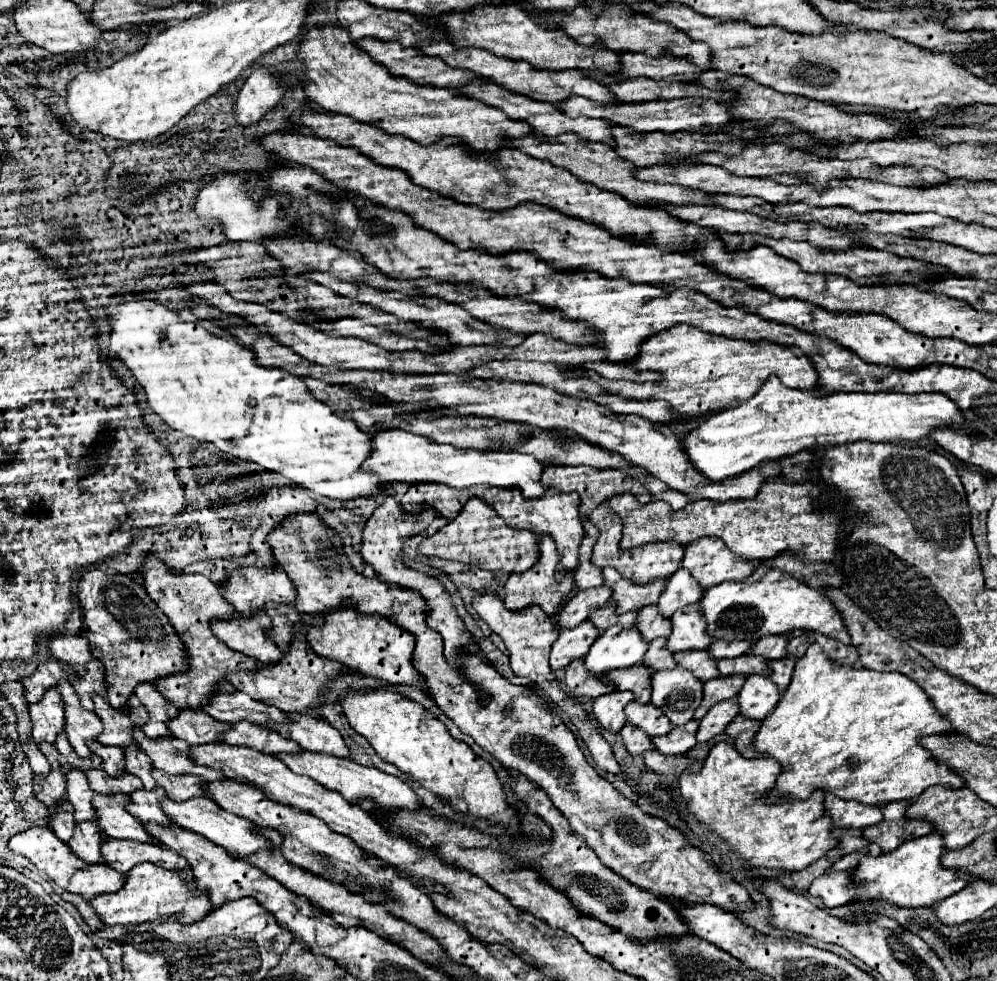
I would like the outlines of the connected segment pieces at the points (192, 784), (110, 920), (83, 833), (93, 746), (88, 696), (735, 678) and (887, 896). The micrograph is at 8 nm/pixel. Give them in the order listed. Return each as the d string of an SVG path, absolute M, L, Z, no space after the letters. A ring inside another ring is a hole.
M151 770L151 776L155 782L167 792L167 796L175 802L185 802L189 798L197 796L207 796L203 790L201 778L195 778L193 774L167 774L163 770Z
M143 862L135 866L127 874L127 882L123 890L115 894L101 894L99 898L91 900L91 906L95 912L99 912L101 922L115 926L115 924L143 924L143 922L155 922L161 916L181 916L183 924L193 924L205 918L213 904L203 888L193 884L187 888L187 882L181 878L179 870L165 870L151 862Z
M77 822L71 842L67 842L67 846L77 858L81 858L89 864L99 864L99 862L103 862L101 852L99 852L101 842L103 840L101 840L101 834L99 834L99 828L95 822Z
M87 740L87 746L91 752L101 756L103 768L109 776L121 776L123 774L123 750L117 746L103 746L97 740Z
M91 660L87 664L87 672L83 676L77 676L71 680L75 694L79 696L79 702L83 708L93 710L93 696L105 696L105 678L103 678L103 662L101 660Z
M733 674L733 676L721 676L715 680L705 682L705 690L703 690L703 702L699 704L699 708L695 710L695 720L701 720L711 706L715 706L721 700L729 700L733 696L739 694L739 690L745 684L745 674Z
M931 832L927 836L907 840L897 850L881 854L877 858L863 856L857 874L857 898L863 898L857 904L867 904L871 900L887 900L901 908L919 908L919 906L937 906L951 894L959 892L971 882L971 874L945 868L941 864L941 856L947 852L943 844L943 834Z

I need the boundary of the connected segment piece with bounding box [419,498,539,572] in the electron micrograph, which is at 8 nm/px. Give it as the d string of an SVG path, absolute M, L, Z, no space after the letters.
M471 498L455 520L421 542L419 554L465 562L491 572L525 572L539 560L539 536L507 526L485 500Z

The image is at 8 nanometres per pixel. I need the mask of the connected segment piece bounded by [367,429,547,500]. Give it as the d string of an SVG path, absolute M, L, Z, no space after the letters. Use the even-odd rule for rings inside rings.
M402 429L383 430L375 434L373 442L377 442L373 444L375 454L367 458L367 470L375 470L375 474L379 474L379 478L383 478L389 484L391 482L407 482L407 484L437 482L437 484L447 484L451 488L469 488L477 484L489 484L499 488L519 488L523 498L527 500L543 498L547 494L547 488L541 484L545 462L537 460L531 454L453 448L449 444L435 444L425 436L405 432ZM485 476L489 476L491 480L485 480Z

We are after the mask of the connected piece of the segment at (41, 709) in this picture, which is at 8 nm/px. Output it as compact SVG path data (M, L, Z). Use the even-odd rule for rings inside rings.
M49 688L39 702L29 704L29 714L33 720L33 740L37 744L43 740L53 744L57 734L63 732L63 700L55 688Z

